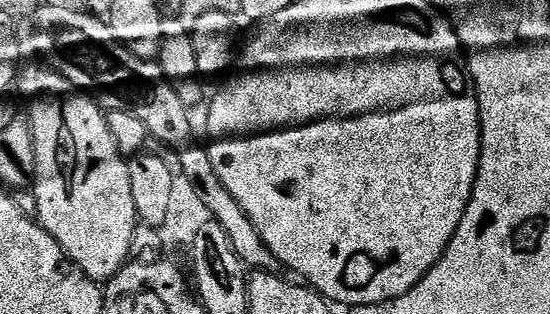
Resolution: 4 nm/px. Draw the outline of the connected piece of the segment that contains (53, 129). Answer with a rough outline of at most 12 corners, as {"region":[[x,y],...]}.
{"region":[[22,68],[35,211],[96,283],[132,258],[128,160],[102,107]]}

